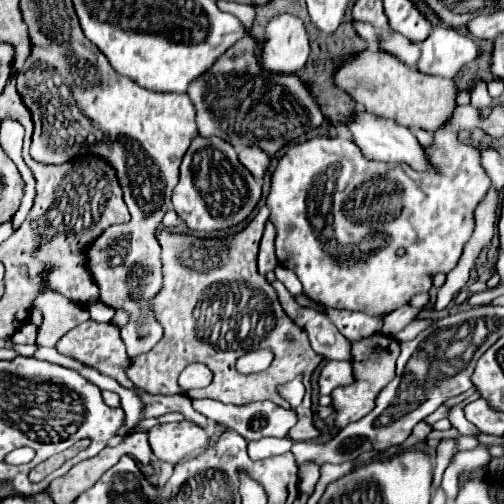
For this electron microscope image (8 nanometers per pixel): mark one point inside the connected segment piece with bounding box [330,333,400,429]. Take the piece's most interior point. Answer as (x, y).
(373, 359)

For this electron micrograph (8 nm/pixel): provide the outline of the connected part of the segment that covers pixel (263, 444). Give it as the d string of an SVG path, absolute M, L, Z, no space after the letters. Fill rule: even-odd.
M260 439L260 441L250 441L248 443L248 455L250 459L266 459L274 455L288 453L292 447L292 439Z

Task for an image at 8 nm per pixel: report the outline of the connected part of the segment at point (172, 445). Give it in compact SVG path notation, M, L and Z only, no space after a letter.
M180 421L180 423L162 423L152 427L148 431L148 441L152 453L160 461L180 463L182 459L194 457L196 453L204 451L208 435L200 425L192 421Z

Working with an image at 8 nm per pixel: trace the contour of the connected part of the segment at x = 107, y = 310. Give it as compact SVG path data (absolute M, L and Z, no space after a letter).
M100 301L90 303L86 309L88 309L88 313L90 313L90 319L92 319L92 321L108 323L108 321L114 317L114 309L112 309L112 307L106 307L106 305L104 305L104 303L100 303Z

